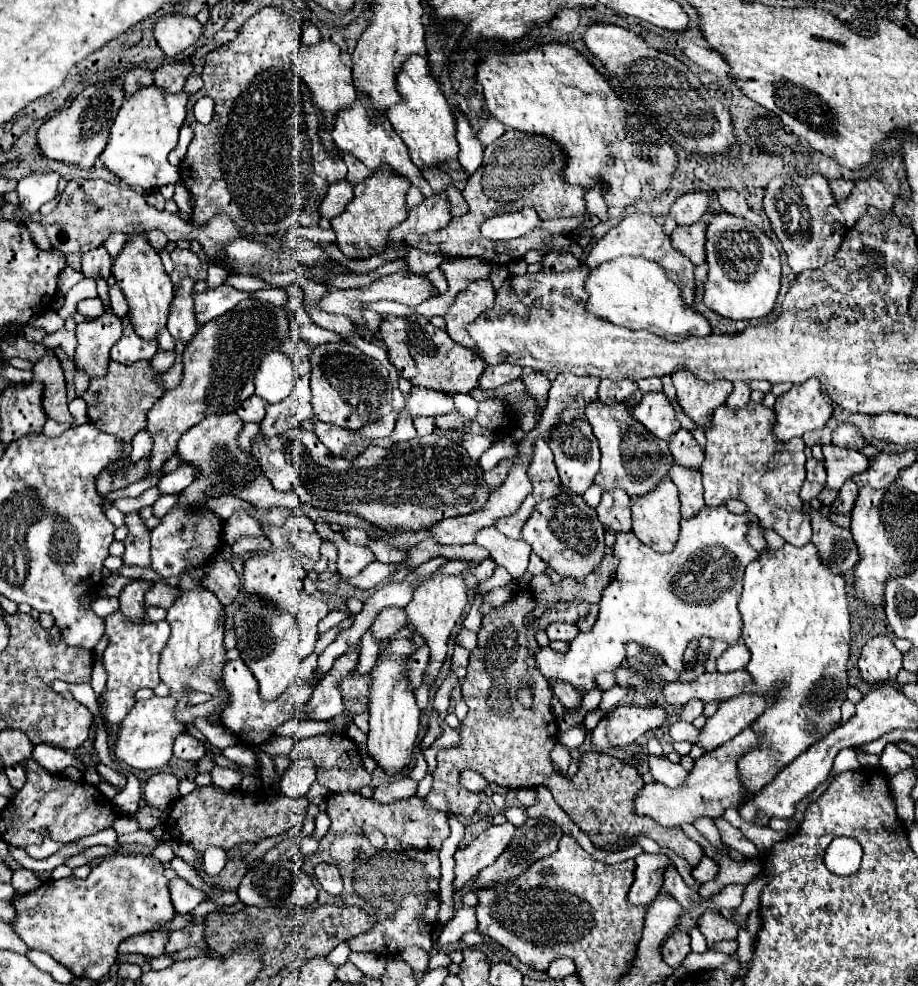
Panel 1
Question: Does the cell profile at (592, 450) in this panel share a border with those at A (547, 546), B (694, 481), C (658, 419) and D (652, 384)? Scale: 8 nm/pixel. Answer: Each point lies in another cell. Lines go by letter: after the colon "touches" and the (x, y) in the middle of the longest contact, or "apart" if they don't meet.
A: touches (573, 491)
B: apart
C: apart
D: apart

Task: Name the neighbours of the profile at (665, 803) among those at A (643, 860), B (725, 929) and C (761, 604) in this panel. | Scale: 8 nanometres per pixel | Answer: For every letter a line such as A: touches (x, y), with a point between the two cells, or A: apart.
A: apart
B: apart
C: touches (744, 755)

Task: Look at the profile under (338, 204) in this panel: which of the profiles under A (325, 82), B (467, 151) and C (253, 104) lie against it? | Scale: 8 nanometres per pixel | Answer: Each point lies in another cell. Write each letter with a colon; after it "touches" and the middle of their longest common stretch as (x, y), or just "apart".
A: apart
B: apart
C: touches (326, 193)

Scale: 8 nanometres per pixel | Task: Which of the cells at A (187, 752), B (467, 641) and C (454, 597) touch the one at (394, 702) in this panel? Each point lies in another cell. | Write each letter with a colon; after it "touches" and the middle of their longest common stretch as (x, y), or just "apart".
A: apart
B: apart
C: touches (411, 625)

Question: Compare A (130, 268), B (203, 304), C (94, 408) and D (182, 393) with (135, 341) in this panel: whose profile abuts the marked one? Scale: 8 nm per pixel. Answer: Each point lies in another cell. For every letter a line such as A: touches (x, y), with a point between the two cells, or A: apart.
A: touches (138, 334)
B: apart
C: touches (130, 363)
D: apart

